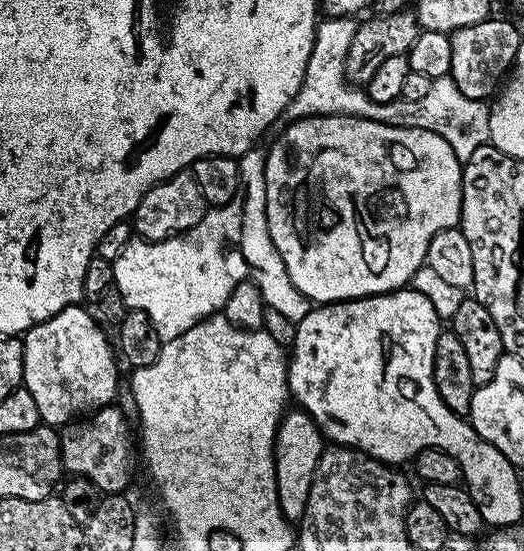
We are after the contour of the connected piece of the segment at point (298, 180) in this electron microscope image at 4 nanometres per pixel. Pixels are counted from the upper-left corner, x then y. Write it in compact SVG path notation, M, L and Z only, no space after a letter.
M324 114L318 118L298 118L290 121L288 125L289 127L274 140L273 147L268 147L265 156L265 183L267 184L265 219L267 220L267 228L271 232L271 240L279 252L279 256L283 256L283 264L287 268L287 276L291 276L291 284L295 284L295 288L299 288L299 292L303 292L303 296L307 296L310 303L324 304L327 302L347 302L350 298L368 298L370 294L387 294L391 290L399 290L406 284L412 283L413 274L418 268L425 265L427 244L431 240L431 236L435 236L435 232L440 230L454 229L461 220L462 163L457 160L455 152L448 146L447 140L443 140L443 137L436 135L435 132L420 130L417 127L393 127L387 123L376 123L375 120L369 120L368 118L352 118L349 114Z

